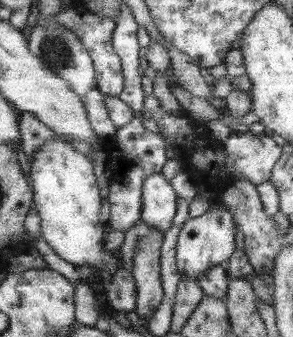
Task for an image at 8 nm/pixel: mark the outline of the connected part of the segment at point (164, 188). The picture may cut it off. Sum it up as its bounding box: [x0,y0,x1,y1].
[142,172,179,233]

